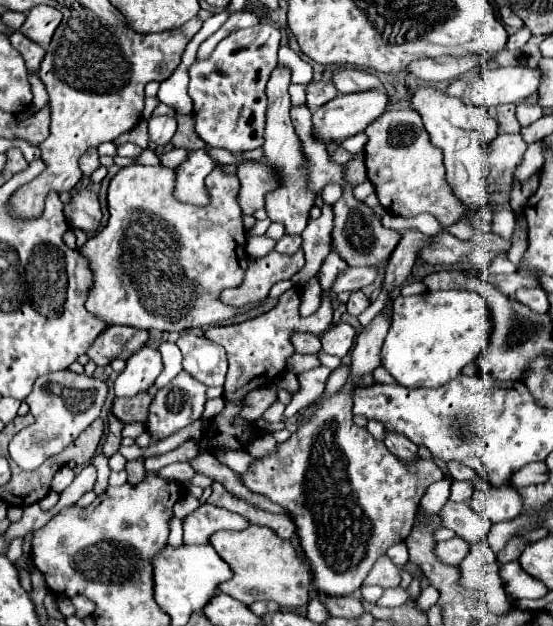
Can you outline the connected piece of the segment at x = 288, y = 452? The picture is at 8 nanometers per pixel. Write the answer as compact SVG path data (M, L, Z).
M349 379L337 395L319 405L313 419L301 421L299 429L285 443L279 443L275 453L255 459L249 469L239 475L249 491L265 495L291 513L297 525L299 545L313 571L313 589L327 597L343 597L359 589L373 563L385 555L391 545L407 539L419 499L431 483L444 477L433 461L419 459L413 465L401 463L385 443L373 439L367 429L357 427L351 413L353 403L347 397L351 387L355 387L355 383Z

